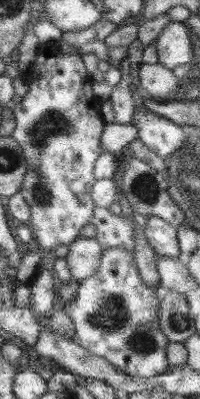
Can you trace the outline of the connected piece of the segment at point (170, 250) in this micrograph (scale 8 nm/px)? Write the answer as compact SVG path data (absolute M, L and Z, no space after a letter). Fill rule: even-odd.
M146 217L146 223L143 226L145 238L156 255L165 255L171 259L178 259L179 246L177 246L176 228L171 227L167 221L159 217Z

